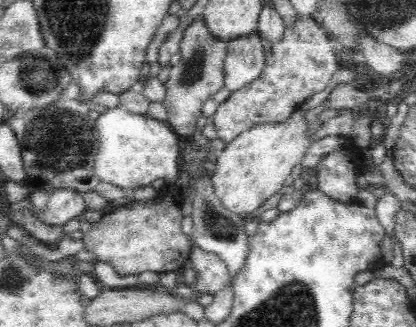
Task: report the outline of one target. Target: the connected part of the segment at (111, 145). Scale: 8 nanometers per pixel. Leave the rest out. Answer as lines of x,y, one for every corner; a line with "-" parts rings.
118,106
101,113
95,120
95,127
99,134
99,148
93,172
101,182
146,195
150,194
154,181
161,180
167,187
178,179
180,146
178,135
168,123
136,115

